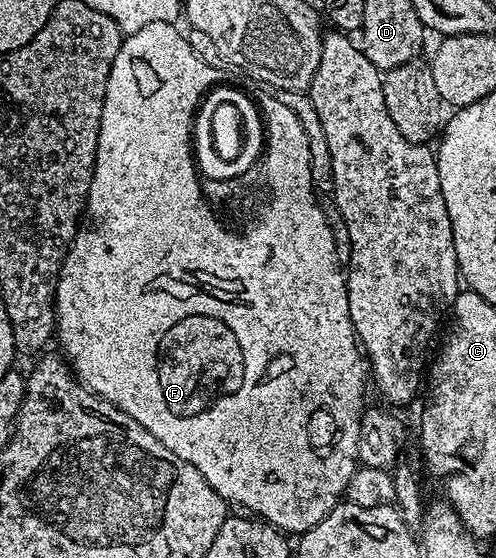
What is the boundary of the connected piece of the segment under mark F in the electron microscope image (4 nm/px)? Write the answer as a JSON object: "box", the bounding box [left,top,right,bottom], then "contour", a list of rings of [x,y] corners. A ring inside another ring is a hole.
{"box":[54,22,366,536],"contour":[[[157,22],[157,23],[156,23],[156,24],[148,24],[148,28],[140,28],[140,32],[136,32],[136,33],[135,33],[135,34],[127,34],[127,35],[125,35],[125,37],[123,37],[123,40],[122,40],[122,47],[121,47],[121,48],[120,48],[120,52],[116,52],[116,60],[115,60],[115,61],[114,61],[114,63],[113,63],[113,64],[112,64],[112,68],[111,68],[111,69],[110,69],[110,84],[109,84],[109,87],[108,87],[108,89],[107,89],[107,92],[106,92],[106,95],[105,95],[105,96],[104,96],[104,112],[103,112],[103,113],[102,113],[102,119],[101,119],[101,120],[100,120],[100,136],[99,136],[99,137],[98,137],[98,147],[97,147],[97,148],[96,148],[96,160],[95,160],[95,161],[94,161],[94,175],[93,175],[93,176],[92,176],[92,184],[91,184],[91,185],[90,185],[90,191],[89,191],[89,192],[88,192],[88,196],[87,196],[87,197],[86,197],[86,209],[85,209],[85,210],[83,210],[83,211],[82,211],[82,221],[81,221],[81,222],[79,222],[79,223],[78,223],[78,231],[76,231],[76,233],[74,233],[74,239],[73,239],[73,240],[72,240],[72,241],[70,241],[70,248],[69,248],[69,250],[67,250],[67,252],[66,252],[66,258],[65,258],[65,259],[64,259],[64,260],[63,260],[63,261],[62,261],[62,270],[61,270],[61,271],[60,271],[60,273],[58,273],[58,281],[57,281],[57,282],[55,282],[55,283],[54,283],[54,320],[55,320],[55,323],[56,323],[56,342],[59,342],[59,344],[60,344],[60,345],[62,345],[62,351],[60,351],[60,354],[61,354],[61,357],[62,357],[62,358],[63,358],[63,359],[65,359],[65,361],[66,361],[66,362],[67,362],[67,363],[69,363],[69,365],[70,365],[70,366],[71,366],[71,367],[72,367],[72,373],[73,373],[73,375],[74,375],[74,377],[75,377],[75,378],[77,378],[77,379],[78,379],[78,381],[79,381],[79,382],[81,382],[81,383],[82,383],[82,385],[83,385],[83,386],[86,386],[86,387],[88,387],[88,388],[89,388],[89,390],[91,390],[91,391],[92,391],[92,392],[93,392],[93,393],[94,393],[94,394],[98,394],[98,395],[100,395],[100,397],[102,397],[102,398],[107,398],[107,400],[109,400],[109,402],[110,402],[110,403],[112,403],[112,405],[114,405],[114,406],[115,406],[115,407],[116,407],[116,408],[120,408],[120,409],[121,409],[121,410],[123,410],[123,411],[124,411],[124,413],[126,413],[126,414],[127,414],[127,415],[128,415],[128,416],[132,416],[132,420],[136,420],[136,424],[140,424],[140,425],[141,425],[141,426],[143,426],[143,427],[144,427],[144,428],[148,428],[148,432],[152,432],[152,436],[156,436],[156,440],[160,440],[160,444],[164,444],[164,448],[168,448],[168,452],[176,452],[176,456],[180,456],[180,460],[188,460],[188,464],[192,464],[192,468],[196,468],[196,472],[200,472],[200,476],[204,476],[204,480],[206,480],[206,481],[207,481],[207,482],[208,482],[208,484],[209,484],[209,485],[210,485],[210,486],[211,486],[211,487],[212,487],[212,489],[214,489],[214,490],[215,490],[215,492],[217,492],[217,494],[219,494],[219,495],[220,495],[220,496],[221,496],[221,498],[225,498],[225,499],[226,499],[226,501],[227,501],[227,503],[232,503],[232,502],[235,502],[235,503],[236,503],[236,504],[240,504],[240,505],[244,505],[244,506],[245,506],[245,507],[247,507],[247,508],[250,508],[250,509],[251,509],[251,510],[252,510],[252,512],[253,512],[253,513],[254,513],[254,515],[255,515],[255,516],[257,516],[257,517],[258,517],[258,518],[259,518],[259,519],[261,519],[261,521],[263,521],[263,522],[269,522],[269,523],[270,523],[270,525],[271,525],[271,526],[276,526],[276,527],[278,527],[278,529],[279,529],[279,530],[281,530],[281,531],[283,531],[283,532],[285,532],[285,533],[286,533],[286,534],[287,534],[287,535],[290,535],[290,536],[301,536],[301,534],[303,534],[303,533],[304,533],[304,532],[305,532],[305,530],[311,530],[311,528],[313,528],[313,526],[315,526],[315,525],[316,525],[316,524],[320,524],[320,520],[324,520],[324,516],[328,516],[328,512],[332,512],[332,508],[333,508],[333,507],[334,507],[334,506],[337,506],[337,505],[338,505],[338,503],[339,503],[339,502],[341,502],[341,501],[343,501],[343,498],[344,498],[344,495],[345,495],[345,493],[346,493],[346,489],[347,489],[347,488],[348,488],[348,484],[349,484],[349,481],[350,481],[350,480],[352,480],[352,476],[353,476],[353,474],[354,474],[354,472],[355,472],[355,469],[356,469],[356,463],[357,463],[357,462],[358,462],[358,437],[359,437],[359,436],[360,436],[360,428],[361,428],[361,427],[362,427],[362,415],[363,415],[363,413],[364,413],[364,405],[363,405],[363,406],[362,406],[362,397],[364,397],[364,396],[365,396],[365,394],[366,394],[366,382],[365,382],[365,380],[364,380],[364,379],[362,379],[362,368],[363,368],[363,372],[364,372],[364,366],[363,366],[363,363],[362,363],[362,366],[361,366],[361,364],[360,364],[360,363],[358,363],[358,354],[359,354],[359,358],[360,358],[360,343],[359,343],[359,341],[358,341],[358,339],[357,339],[357,338],[355,338],[355,337],[354,337],[354,325],[353,325],[353,324],[352,324],[352,316],[351,316],[351,315],[350,315],[350,313],[349,313],[349,312],[348,312],[348,292],[347,292],[347,291],[346,291],[346,276],[345,276],[345,273],[344,273],[344,267],[343,267],[343,266],[342,266],[342,265],[341,265],[341,264],[340,264],[340,263],[338,263],[338,262],[337,262],[337,258],[336,258],[336,245],[335,245],[335,244],[333,244],[333,238],[332,238],[332,232],[330,232],[330,231],[329,231],[329,228],[328,228],[328,223],[327,223],[327,221],[326,221],[326,220],[324,220],[324,215],[323,215],[323,213],[322,213],[322,212],[321,212],[321,208],[320,208],[320,206],[319,206],[319,201],[320,201],[320,198],[319,198],[319,195],[318,195],[318,194],[317,194],[317,193],[316,193],[316,191],[315,191],[315,189],[314,189],[314,185],[313,185],[313,184],[312,184],[312,180],[311,180],[311,179],[310,179],[310,177],[311,177],[311,176],[312,176],[312,164],[311,164],[311,163],[310,163],[310,145],[309,145],[309,144],[308,144],[308,134],[307,134],[307,133],[306,133],[306,132],[304,132],[304,126],[303,126],[303,125],[302,125],[302,124],[300,124],[300,120],[299,120],[299,119],[298,119],[298,117],[297,117],[297,116],[296,116],[296,114],[295,114],[295,113],[294,113],[294,112],[292,112],[292,108],[288,108],[288,104],[280,104],[280,100],[279,100],[279,99],[278,99],[278,98],[277,98],[277,96],[275,96],[275,95],[274,95],[274,94],[273,94],[273,93],[270,93],[270,92],[266,92],[266,95],[264,95],[264,96],[263,96],[263,98],[260,98],[260,113],[261,113],[261,116],[262,116],[262,120],[263,120],[263,123],[264,123],[264,129],[265,129],[265,131],[266,131],[266,153],[265,153],[265,155],[266,155],[266,164],[265,164],[265,167],[264,167],[264,173],[266,173],[266,186],[267,186],[267,188],[268,188],[268,189],[270,189],[270,195],[268,195],[268,196],[267,196],[267,198],[266,198],[266,203],[264,203],[264,204],[263,204],[263,206],[262,206],[262,211],[260,211],[260,212],[259,212],[259,214],[258,214],[258,219],[256,219],[256,220],[255,220],[255,222],[254,222],[254,223],[252,223],[252,224],[251,224],[251,226],[250,226],[250,227],[248,227],[248,228],[247,228],[247,230],[246,230],[246,231],[244,231],[244,232],[243,232],[243,234],[233,234],[233,232],[232,232],[232,231],[230,231],[230,230],[225,230],[225,228],[224,228],[224,227],[222,227],[222,226],[221,226],[221,224],[220,224],[220,223],[218,223],[218,217],[219,217],[219,215],[218,215],[218,214],[217,214],[217,213],[215,213],[215,211],[214,211],[214,210],[212,210],[212,209],[211,209],[211,206],[210,206],[210,204],[209,204],[209,202],[208,202],[208,201],[207,201],[207,195],[206,195],[206,194],[205,194],[205,193],[204,193],[204,188],[203,188],[203,186],[201,186],[201,185],[200,185],[200,184],[196,184],[196,172],[195,172],[195,171],[194,171],[194,165],[193,165],[193,164],[192,164],[192,156],[191,156],[191,155],[190,155],[190,150],[189,150],[189,148],[188,148],[188,147],[187,147],[187,145],[186,145],[186,141],[185,141],[185,140],[186,140],[186,138],[187,138],[187,135],[186,135],[186,131],[185,131],[185,130],[186,130],[186,125],[187,125],[187,124],[188,124],[188,123],[189,123],[189,117],[188,117],[188,112],[189,112],[189,111],[190,111],[190,108],[191,108],[191,106],[194,106],[194,104],[195,104],[195,103],[196,103],[196,102],[200,102],[200,100],[208,100],[208,98],[212,98],[212,94],[214,94],[214,92],[216,92],[216,94],[220,94],[220,92],[224,92],[224,90],[227,90],[227,89],[228,89],[228,88],[230,88],[230,77],[231,77],[231,75],[230,75],[230,74],[229,74],[229,73],[227,73],[227,71],[226,71],[226,72],[224,72],[224,71],[225,71],[225,69],[223,69],[223,67],[222,67],[222,66],[213,66],[213,65],[212,65],[212,64],[204,64],[204,60],[200,60],[200,56],[196,56],[196,52],[192,52],[192,48],[191,48],[191,47],[190,47],[190,39],[189,39],[189,37],[187,37],[187,35],[186,35],[186,34],[185,34],[185,33],[183,33],[183,34],[181,34],[181,32],[180,32],[180,31],[178,31],[178,30],[177,30],[177,29],[178,29],[178,28],[179,28],[179,27],[178,27],[178,26],[177,26],[177,25],[175,25],[175,23],[172,23],[172,22]]]}

